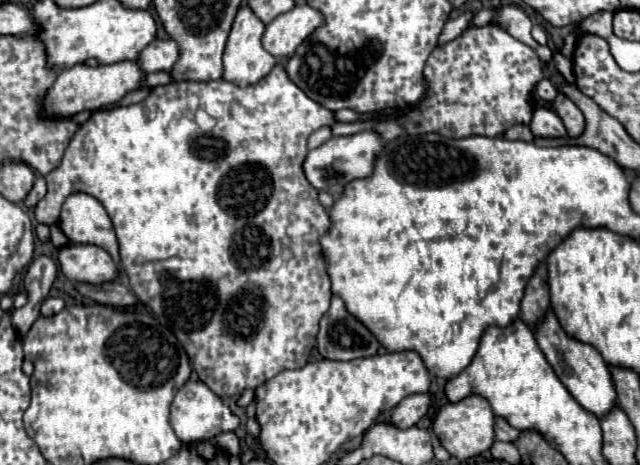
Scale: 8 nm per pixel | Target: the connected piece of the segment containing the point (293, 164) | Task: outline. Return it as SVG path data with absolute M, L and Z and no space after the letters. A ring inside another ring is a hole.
M283 64L273 68L265 80L259 80L251 86L237 86L227 80L215 80L215 82L173 82L167 86L157 86L153 94L133 106L117 106L111 110L95 110L87 122L79 126L73 140L69 142L65 156L61 164L45 176L47 180L47 196L37 204L35 218L39 224L53 226L59 218L61 204L69 194L85 192L93 198L97 198L103 208L107 210L115 232L119 240L119 252L121 252L121 270L129 276L129 286L141 298L145 306L153 310L157 320L171 328L171 332L177 336L177 340L183 344L191 366L195 368L201 382L205 382L221 400L229 400L233 396L239 396L243 390L255 390L265 380L277 376L283 370L295 370L303 368L307 364L307 358L315 346L317 336L317 324L321 316L329 310L329 300L333 296L331 292L331 280L327 274L327 258L323 254L323 248L319 244L321 236L325 236L331 228L329 212L321 206L317 198L317 190L305 180L303 162L307 156L307 138L311 132L333 126L333 112L323 108L321 104L309 100L305 92L301 92L285 74ZM191 106L203 106L203 110L215 120L213 130L201 130L195 120Z

